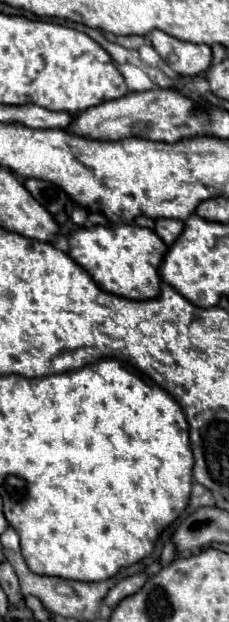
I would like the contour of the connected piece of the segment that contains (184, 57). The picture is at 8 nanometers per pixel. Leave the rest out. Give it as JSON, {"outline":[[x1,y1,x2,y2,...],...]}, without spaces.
{"outline":[[153,30,149,38,163,62,181,76,197,76,211,66,211,48,207,44,183,42,161,30]]}

